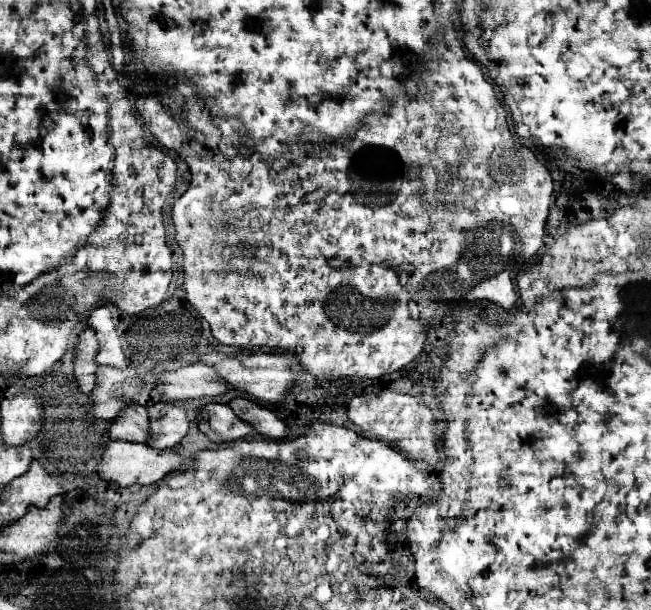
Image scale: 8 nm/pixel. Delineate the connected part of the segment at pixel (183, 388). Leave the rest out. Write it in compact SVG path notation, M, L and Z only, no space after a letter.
M204 362L188 364L174 372L164 372L158 376L158 382L170 400L222 396L230 390L230 384L220 378L214 366L208 366Z

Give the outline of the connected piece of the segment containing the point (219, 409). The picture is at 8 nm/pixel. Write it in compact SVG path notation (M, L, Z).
M206 404L198 414L198 428L212 440L212 442L232 442L246 436L256 434L252 430L252 424L242 422L230 410L228 404Z

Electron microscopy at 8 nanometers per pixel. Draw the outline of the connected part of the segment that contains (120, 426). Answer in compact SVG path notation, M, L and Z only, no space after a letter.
M130 404L110 428L112 440L130 440L130 442L148 442L150 438L150 420L148 410L140 404Z

